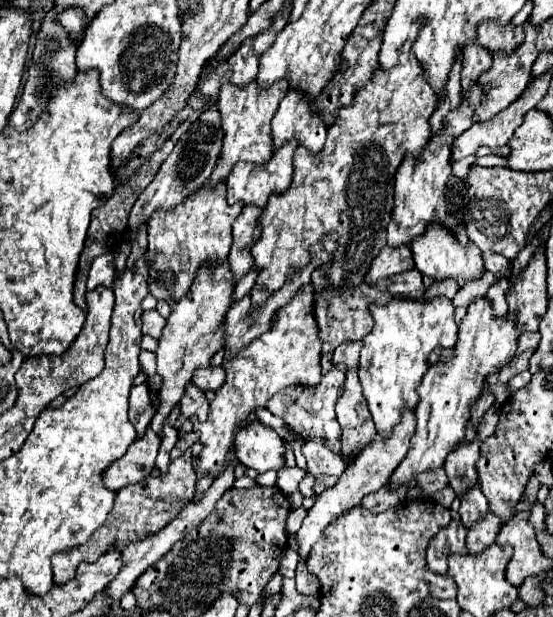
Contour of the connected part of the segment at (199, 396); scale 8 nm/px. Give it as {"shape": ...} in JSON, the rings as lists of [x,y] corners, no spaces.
{"shape":[[[190,382],[185,391],[185,399],[181,399],[179,407],[181,407],[181,417],[177,419],[177,427],[189,419],[191,415],[197,415],[200,421],[205,421],[209,412],[209,401],[207,400],[205,393],[201,389],[197,389],[195,385]]]}

